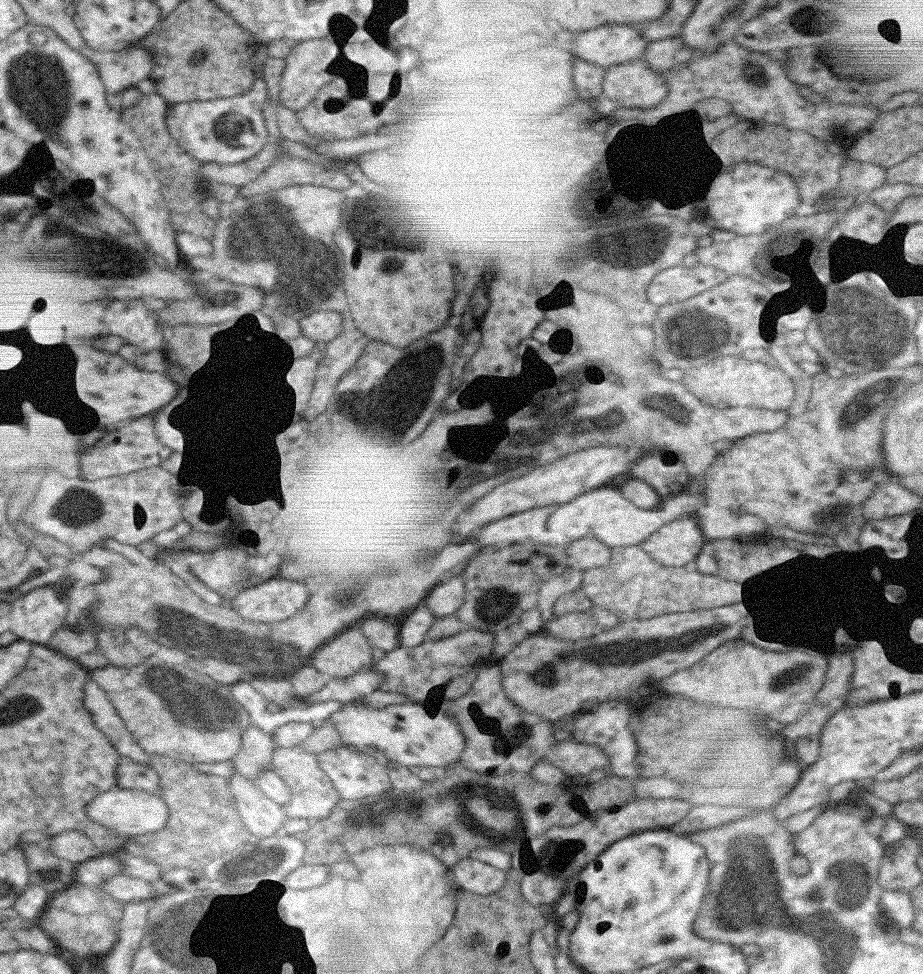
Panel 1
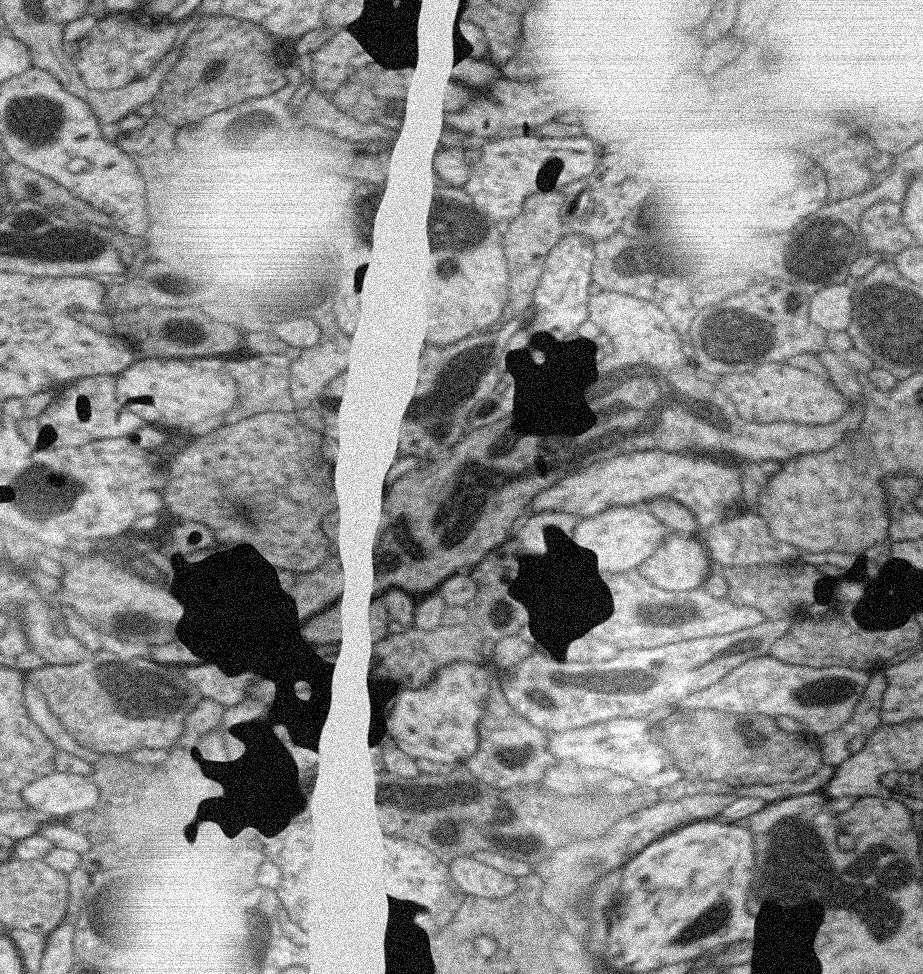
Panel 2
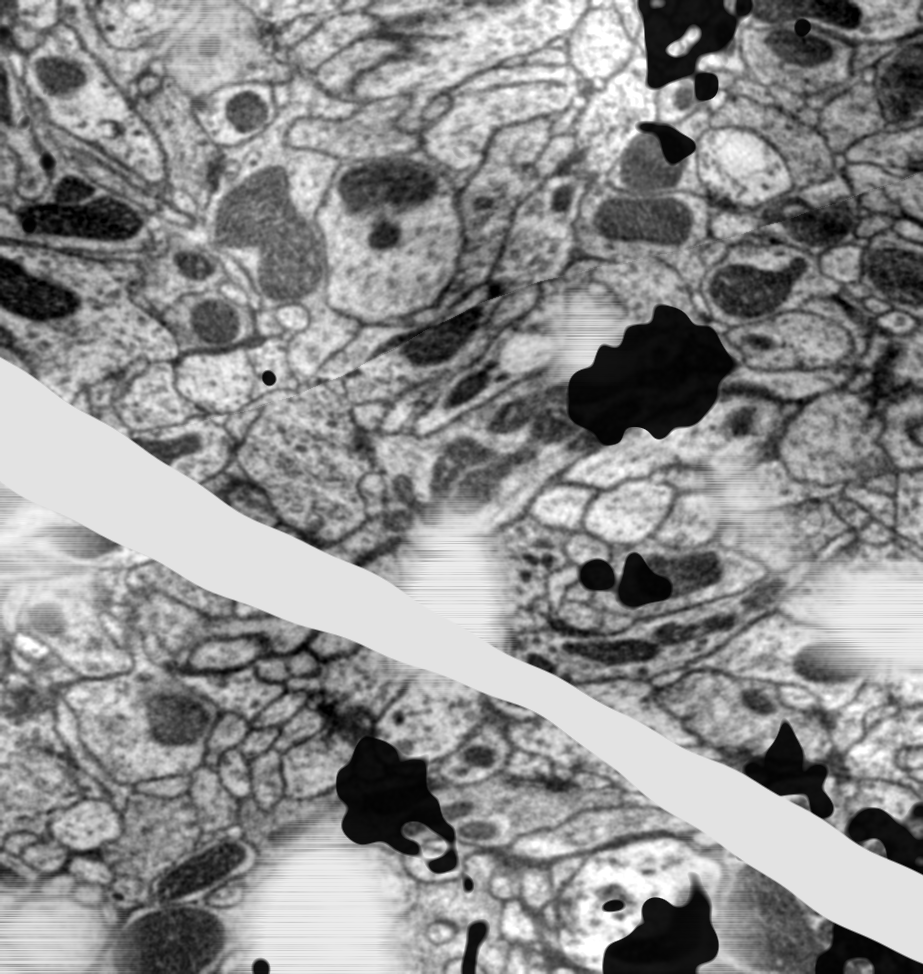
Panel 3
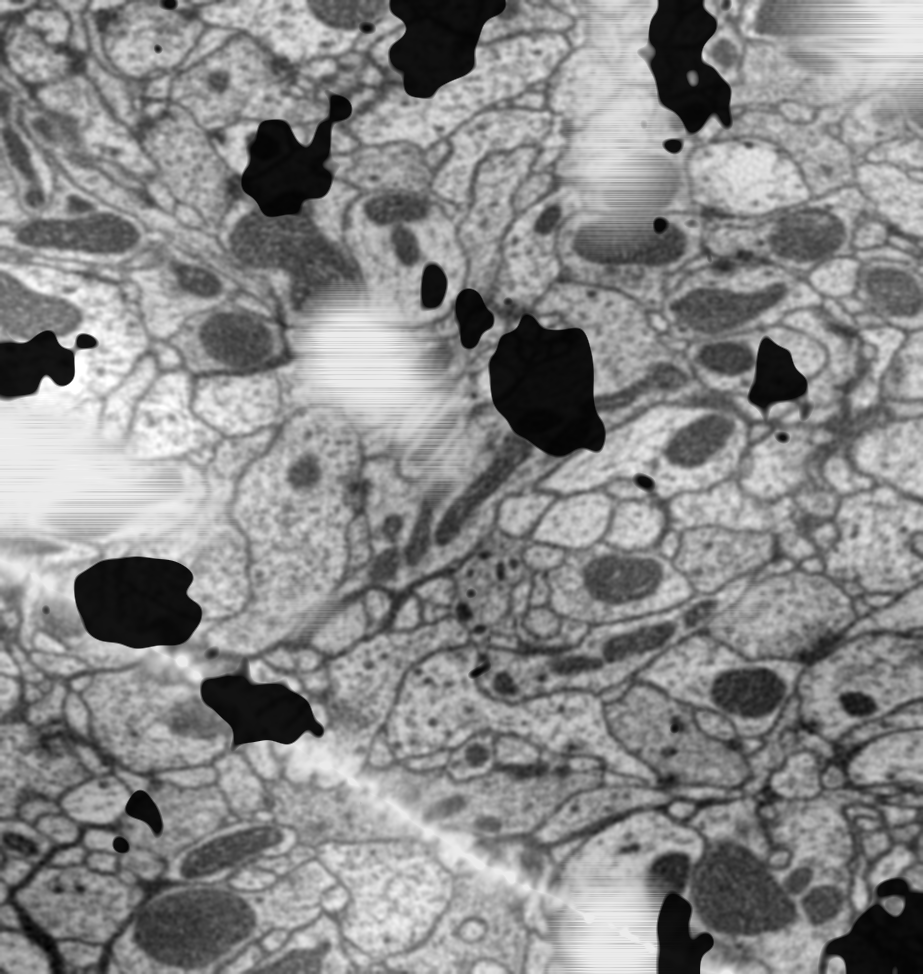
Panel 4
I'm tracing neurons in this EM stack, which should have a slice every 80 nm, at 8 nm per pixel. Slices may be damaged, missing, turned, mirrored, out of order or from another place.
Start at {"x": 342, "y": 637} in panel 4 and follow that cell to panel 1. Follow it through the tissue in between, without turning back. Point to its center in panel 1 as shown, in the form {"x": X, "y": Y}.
{"x": 351, "y": 652}

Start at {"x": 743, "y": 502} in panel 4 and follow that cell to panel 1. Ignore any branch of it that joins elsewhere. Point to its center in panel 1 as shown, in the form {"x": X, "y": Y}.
{"x": 714, "y": 517}

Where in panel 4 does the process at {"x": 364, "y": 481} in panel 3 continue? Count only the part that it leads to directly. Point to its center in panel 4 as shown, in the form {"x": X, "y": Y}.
{"x": 359, "y": 533}

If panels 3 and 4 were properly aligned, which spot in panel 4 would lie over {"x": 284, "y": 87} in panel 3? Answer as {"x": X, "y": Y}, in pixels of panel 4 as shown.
{"x": 303, "y": 122}

